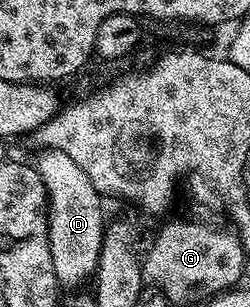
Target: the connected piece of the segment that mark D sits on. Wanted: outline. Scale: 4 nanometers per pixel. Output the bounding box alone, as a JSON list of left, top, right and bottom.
[35,149,107,291]

